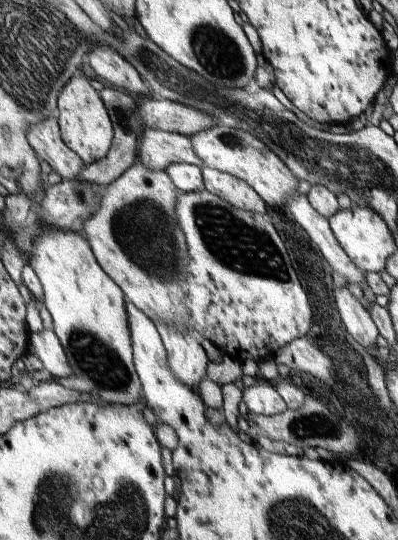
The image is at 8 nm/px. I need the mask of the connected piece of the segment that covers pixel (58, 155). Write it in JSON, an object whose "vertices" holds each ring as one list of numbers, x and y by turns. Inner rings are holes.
{"vertices":[[48,118,34,124,27,133,28,141,37,156,50,164,63,180,74,180,86,167,79,155,76,155,61,138,57,118]]}

